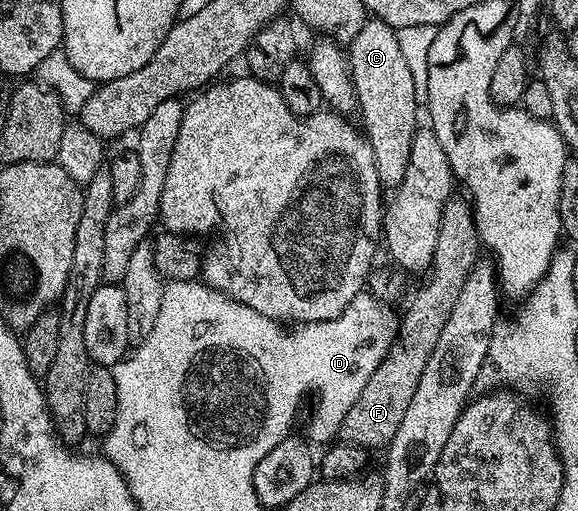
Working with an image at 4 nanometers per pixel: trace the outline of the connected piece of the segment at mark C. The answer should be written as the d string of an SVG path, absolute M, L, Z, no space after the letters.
M368 18L361 25L361 33L357 33L349 44L349 66L355 86L357 111L363 114L362 130L377 161L379 182L384 185L397 184L405 177L405 169L409 165L413 137L420 126L421 104L415 96L409 64L405 62L401 44L397 42L396 28L380 19Z

